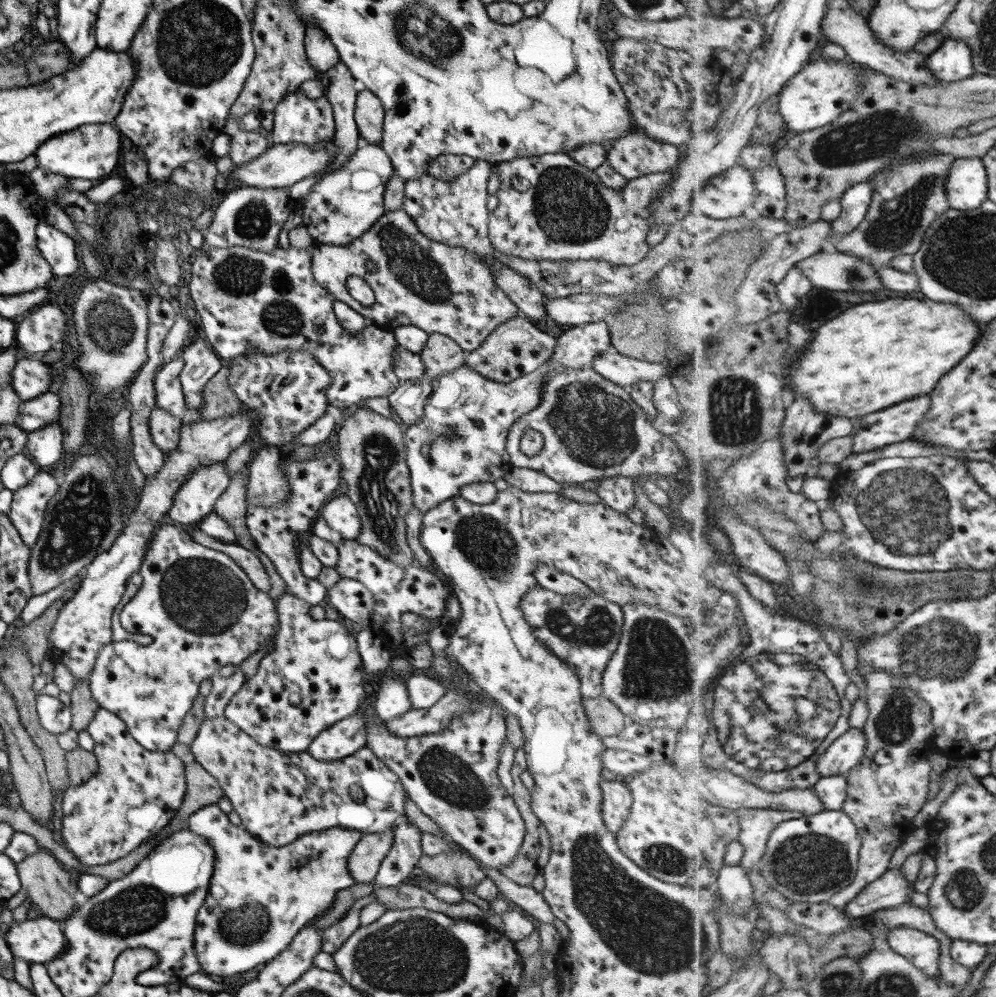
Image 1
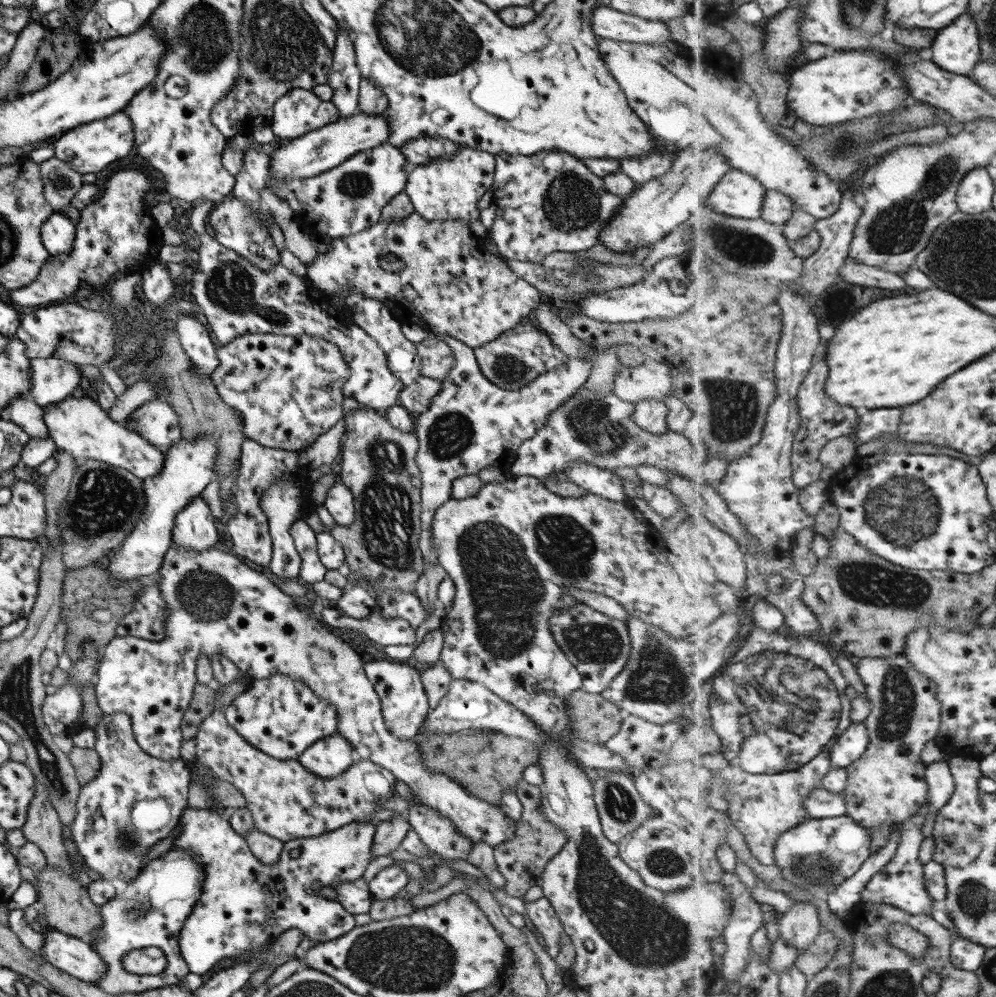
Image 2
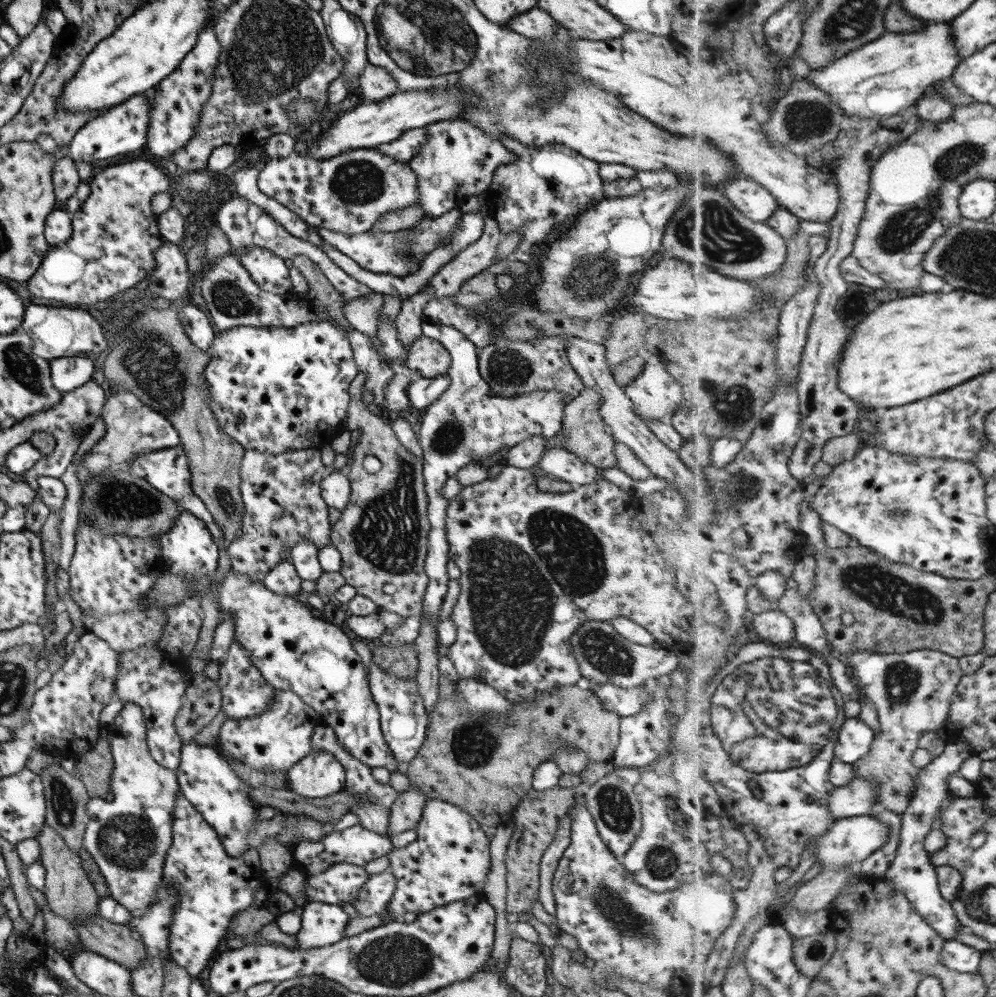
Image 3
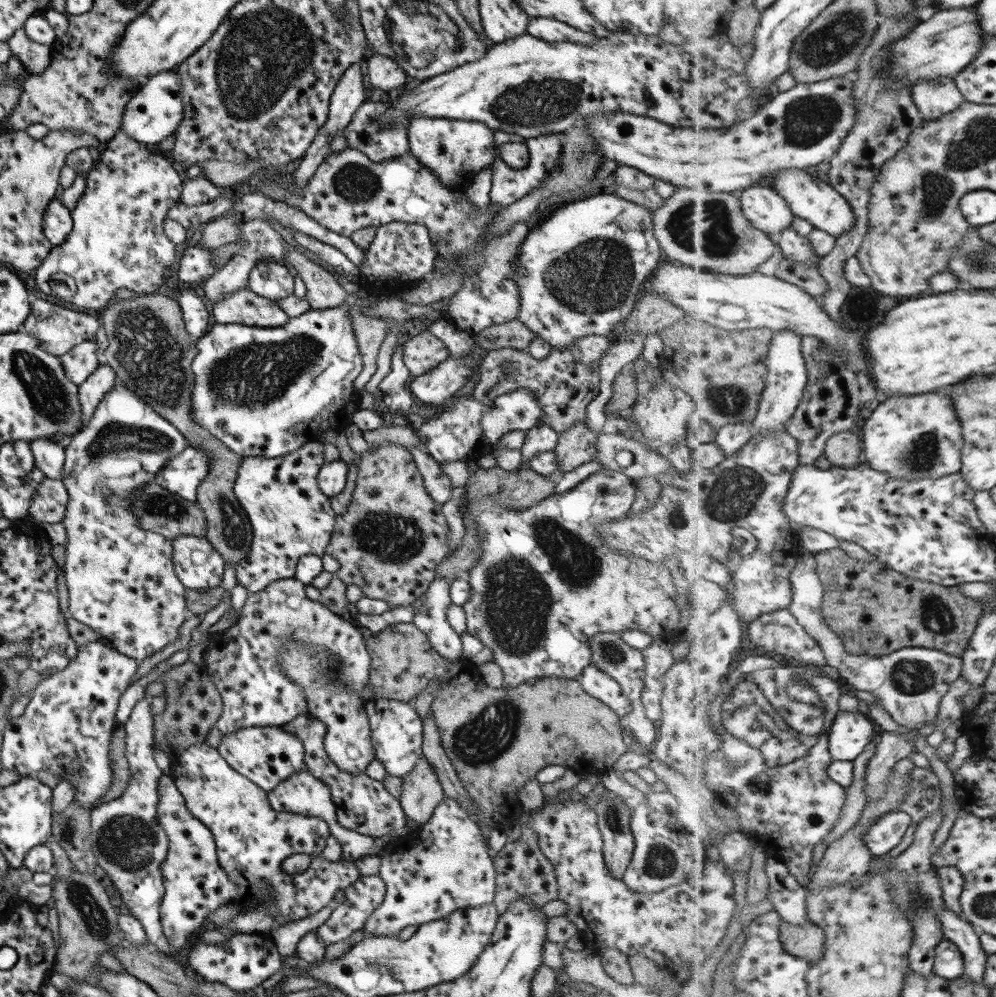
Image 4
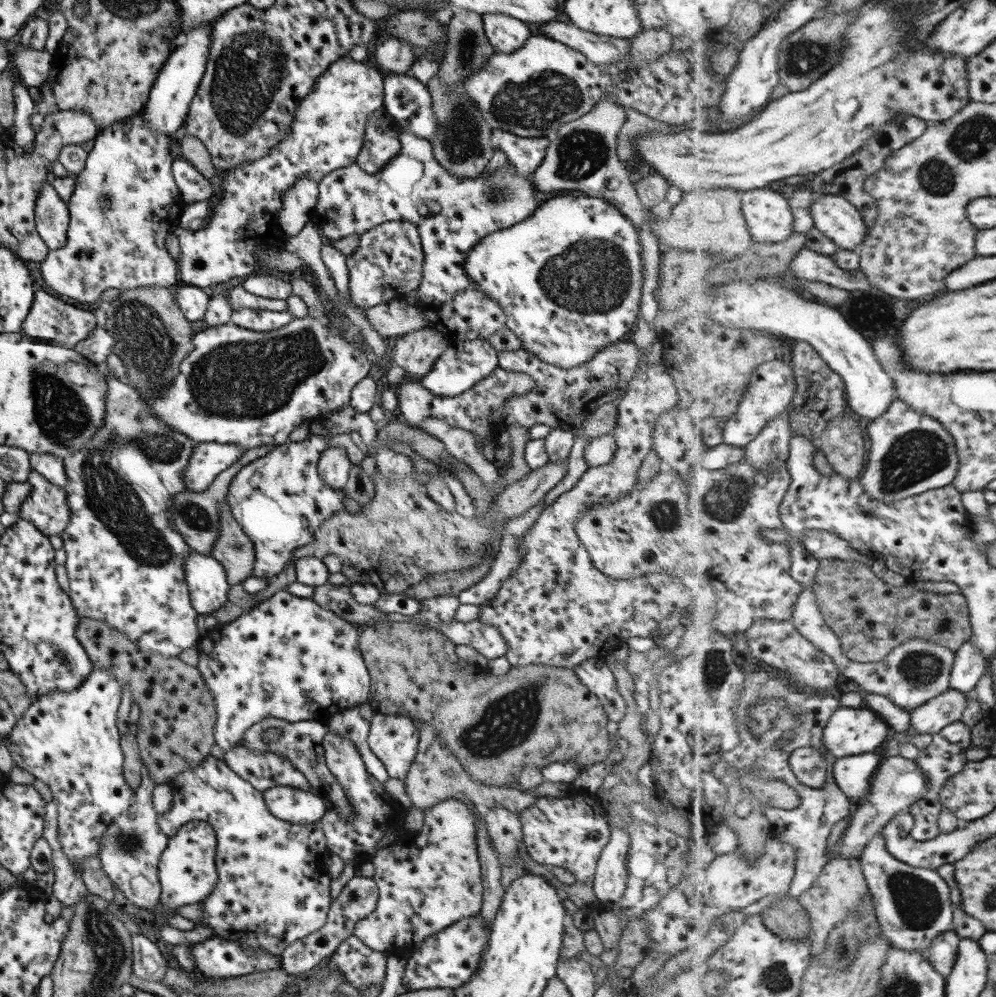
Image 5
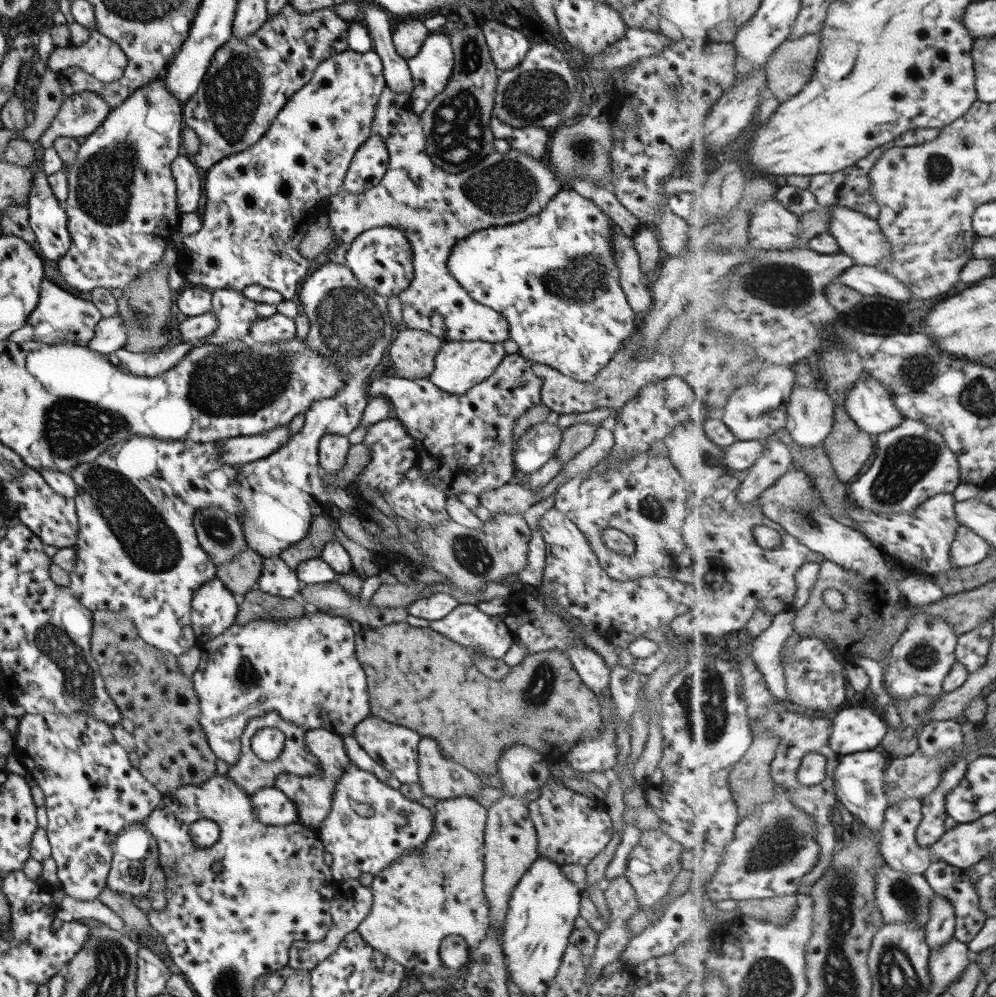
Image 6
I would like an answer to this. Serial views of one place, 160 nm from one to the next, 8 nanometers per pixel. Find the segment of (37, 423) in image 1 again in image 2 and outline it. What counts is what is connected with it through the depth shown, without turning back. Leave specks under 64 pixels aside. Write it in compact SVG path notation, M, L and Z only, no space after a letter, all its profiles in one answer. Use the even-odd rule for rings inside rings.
M75 394L46 405L42 411L42 419L53 444L57 449L74 456L75 459L104 462L115 468L126 470L141 480L157 476L161 470L164 456L166 456L164 450L154 447L134 431L109 419L94 397Z

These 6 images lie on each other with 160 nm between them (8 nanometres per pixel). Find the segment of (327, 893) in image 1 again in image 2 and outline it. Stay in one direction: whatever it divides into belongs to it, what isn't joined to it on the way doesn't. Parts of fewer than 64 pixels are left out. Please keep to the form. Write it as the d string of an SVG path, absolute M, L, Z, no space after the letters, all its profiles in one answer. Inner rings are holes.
M185 807L182 810L181 816L179 817L179 835L175 840L172 841L172 848L178 848L179 850L184 850L187 854L192 855L192 859L203 869L203 882L201 885L201 892L198 896L197 902L193 905L189 916L182 922L180 933L178 936L178 947L180 953L182 954L182 959L185 961L185 965L189 970L189 973L203 975L208 970L211 970L219 960L223 958L233 958L233 956L241 956L243 952L245 954L251 954L255 950L259 950L259 945L261 944L272 944L273 941L277 939L279 934L287 930L288 928L297 928L304 938L307 940L318 940L318 942L327 942L338 938L342 934L347 934L349 930L354 927L353 915L349 914L337 901L332 899L327 899L319 895L318 891L324 886L336 885L339 881L349 882L361 877L363 870L367 866L371 858L371 845L373 841L373 833L375 833L376 824L359 824L359 822L350 823L346 826L341 826L340 829L330 831L329 833L324 833L321 835L315 835L313 837L297 838L291 841L283 843L279 858L277 862L273 864L264 864L259 862L252 854L249 852L248 846L244 839L241 839L227 823L227 815L221 815L217 812L213 812L209 808L207 809L192 809L191 807ZM290 850L297 850L298 856L296 858L291 858L289 855Z

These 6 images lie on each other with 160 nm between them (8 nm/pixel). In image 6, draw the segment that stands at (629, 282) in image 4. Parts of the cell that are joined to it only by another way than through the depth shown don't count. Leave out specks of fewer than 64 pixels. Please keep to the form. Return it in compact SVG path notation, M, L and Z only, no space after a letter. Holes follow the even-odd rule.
M563 188L553 195L553 198L549 200L545 209L525 218L522 222L490 227L465 236L463 240L453 246L449 258L446 260L446 266L449 270L449 275L459 282L459 286L475 302L496 310L505 318L508 322L509 339L515 342L519 356L525 357L526 360L531 362L550 366L573 380L591 382L596 377L596 374L611 361L611 357L619 351L623 342L636 332L636 328L633 325L633 316L635 316L635 313L626 301L623 291L621 291L619 271L617 271L617 267L615 267L612 259L613 249L611 249L611 242L613 242L613 229L611 229L611 226L615 225L589 199L583 198L574 190Z

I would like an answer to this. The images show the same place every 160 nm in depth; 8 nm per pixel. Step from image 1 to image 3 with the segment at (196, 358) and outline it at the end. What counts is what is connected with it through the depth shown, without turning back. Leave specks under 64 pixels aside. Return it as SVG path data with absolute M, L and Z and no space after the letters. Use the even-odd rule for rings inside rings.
M187 304L182 306L177 313L183 332L187 335L187 340L193 344L197 350L208 354L209 346L213 342L215 332L211 328L208 316L197 309L195 304Z

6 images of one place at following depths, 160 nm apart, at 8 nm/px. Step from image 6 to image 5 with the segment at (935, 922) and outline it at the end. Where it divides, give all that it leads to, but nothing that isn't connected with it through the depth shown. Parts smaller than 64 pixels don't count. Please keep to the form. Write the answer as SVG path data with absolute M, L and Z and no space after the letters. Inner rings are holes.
M951 929L937 935L931 943L928 960L945 978L951 976L958 957L960 939L956 931Z

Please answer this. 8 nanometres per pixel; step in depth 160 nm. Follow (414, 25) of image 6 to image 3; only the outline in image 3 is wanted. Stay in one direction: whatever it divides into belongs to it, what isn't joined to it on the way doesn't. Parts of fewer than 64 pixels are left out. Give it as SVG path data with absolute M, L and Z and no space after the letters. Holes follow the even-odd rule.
M365 65L359 75L356 95L363 103L379 102L397 91L394 76L378 66Z

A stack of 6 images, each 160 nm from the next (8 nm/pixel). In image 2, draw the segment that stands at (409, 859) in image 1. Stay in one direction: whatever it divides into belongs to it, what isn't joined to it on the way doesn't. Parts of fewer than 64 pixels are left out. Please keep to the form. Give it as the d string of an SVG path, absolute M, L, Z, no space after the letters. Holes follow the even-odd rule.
M393 861L393 865L378 871L366 884L370 900L385 900L400 894L408 881L405 871L399 867L401 861Z

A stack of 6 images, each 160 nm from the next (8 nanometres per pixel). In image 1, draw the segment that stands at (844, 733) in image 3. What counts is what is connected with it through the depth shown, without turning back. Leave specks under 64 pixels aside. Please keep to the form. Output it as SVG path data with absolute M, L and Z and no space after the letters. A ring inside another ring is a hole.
M851 728L835 741L817 761L821 777L846 775L855 769L865 757L867 738L864 730Z

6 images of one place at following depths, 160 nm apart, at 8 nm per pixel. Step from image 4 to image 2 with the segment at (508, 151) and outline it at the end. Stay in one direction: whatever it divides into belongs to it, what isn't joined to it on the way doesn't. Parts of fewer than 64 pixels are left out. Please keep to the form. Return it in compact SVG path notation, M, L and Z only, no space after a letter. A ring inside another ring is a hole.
M459 145L452 155L410 166L403 192L408 196L413 211L427 222L461 220L467 228L479 221L477 200L488 190L494 173L494 155Z

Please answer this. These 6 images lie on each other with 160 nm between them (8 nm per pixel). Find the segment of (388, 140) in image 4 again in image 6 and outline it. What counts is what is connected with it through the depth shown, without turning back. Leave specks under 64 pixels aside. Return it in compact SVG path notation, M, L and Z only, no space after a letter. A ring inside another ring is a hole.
M370 134L353 153L342 184L345 192L361 193L375 186L385 174L388 152L378 134Z

